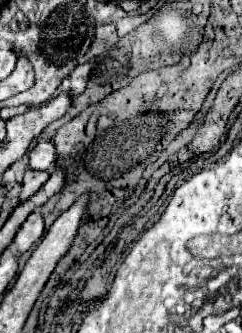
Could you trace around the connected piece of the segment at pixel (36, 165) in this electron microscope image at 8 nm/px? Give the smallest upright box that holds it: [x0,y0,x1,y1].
[30,140,56,172]

